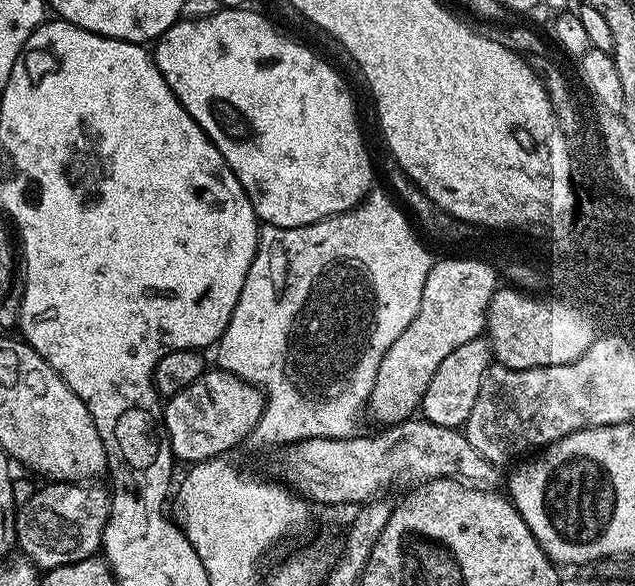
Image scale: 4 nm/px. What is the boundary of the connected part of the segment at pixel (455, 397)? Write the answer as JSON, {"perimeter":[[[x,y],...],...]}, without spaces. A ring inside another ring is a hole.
{"perimeter":[[[485,337],[473,338],[468,340],[468,344],[460,344],[460,348],[444,356],[440,368],[436,368],[436,376],[432,376],[432,384],[428,384],[428,392],[424,392],[422,397],[421,417],[444,428],[457,430],[465,427],[472,412],[472,404],[476,404],[476,396],[480,396],[480,384],[491,365],[492,351]]]}

